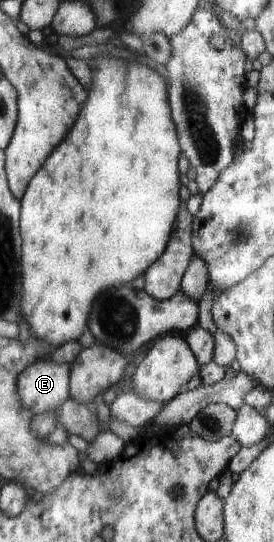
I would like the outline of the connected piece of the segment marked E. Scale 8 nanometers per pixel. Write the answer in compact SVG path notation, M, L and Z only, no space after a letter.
M37 360L19 376L18 392L32 418L58 409L70 398L70 367Z

